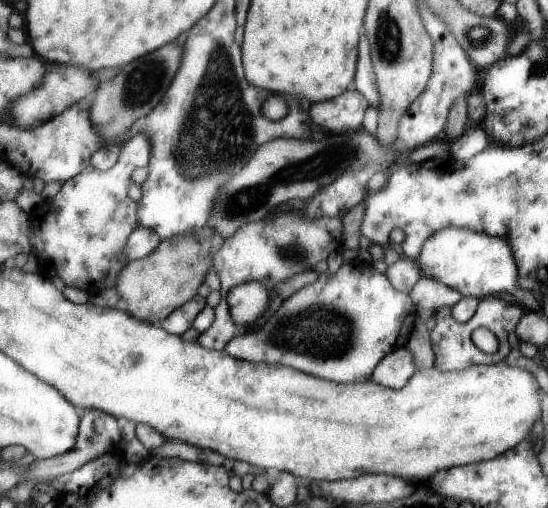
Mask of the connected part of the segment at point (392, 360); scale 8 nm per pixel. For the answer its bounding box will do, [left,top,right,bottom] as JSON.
[371,344,416,389]

